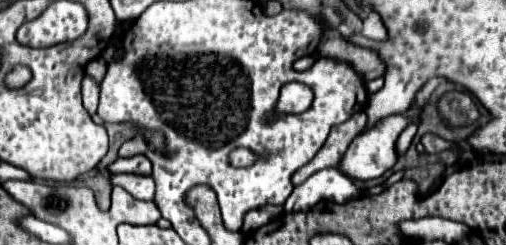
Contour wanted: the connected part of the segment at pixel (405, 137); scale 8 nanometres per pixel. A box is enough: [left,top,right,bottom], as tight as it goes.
[397,122,417,154]

